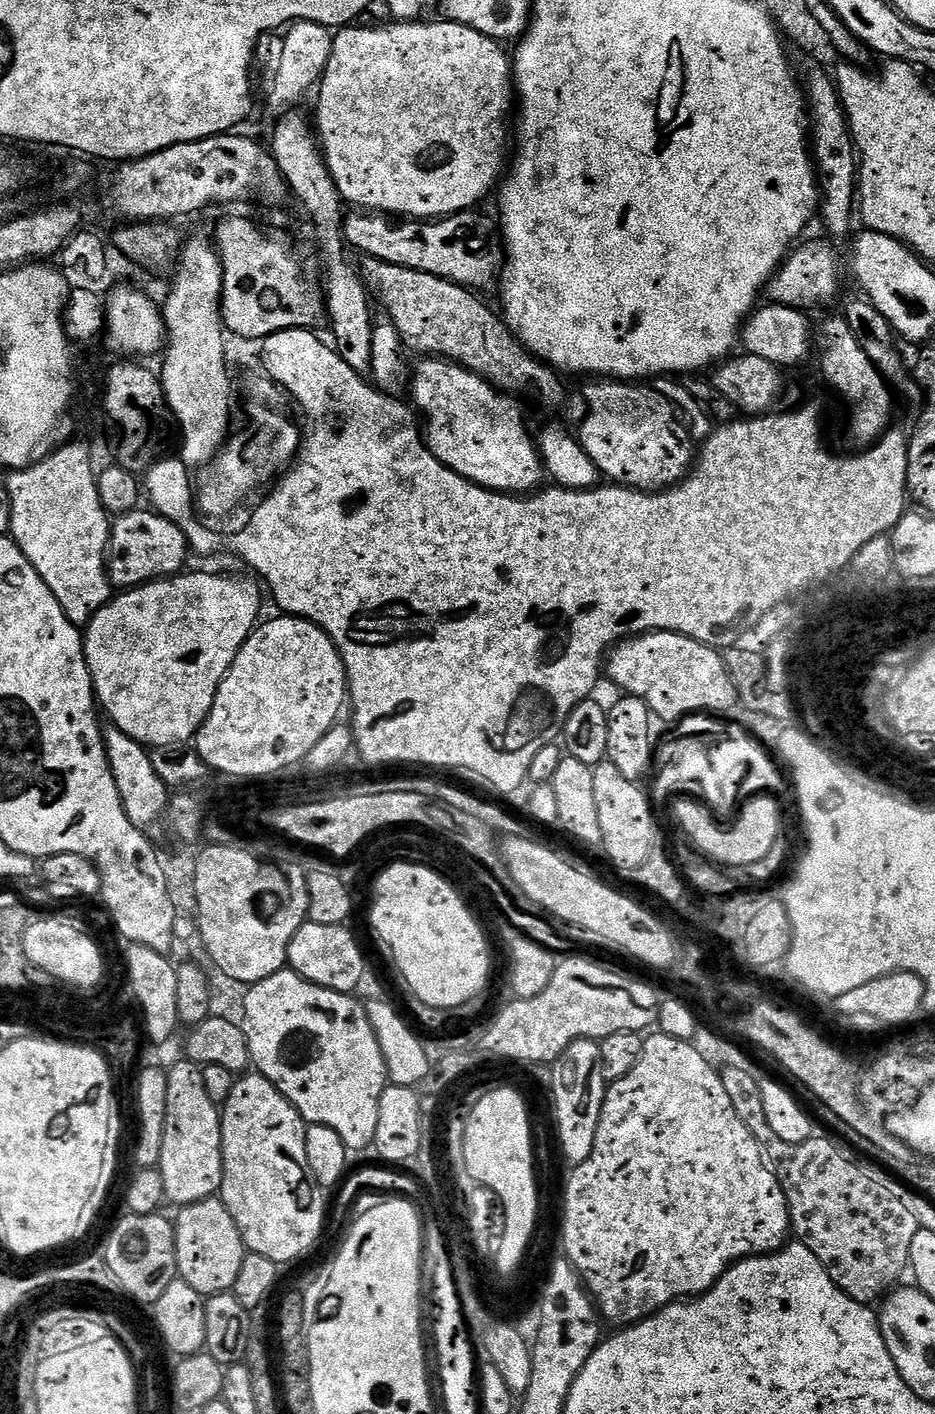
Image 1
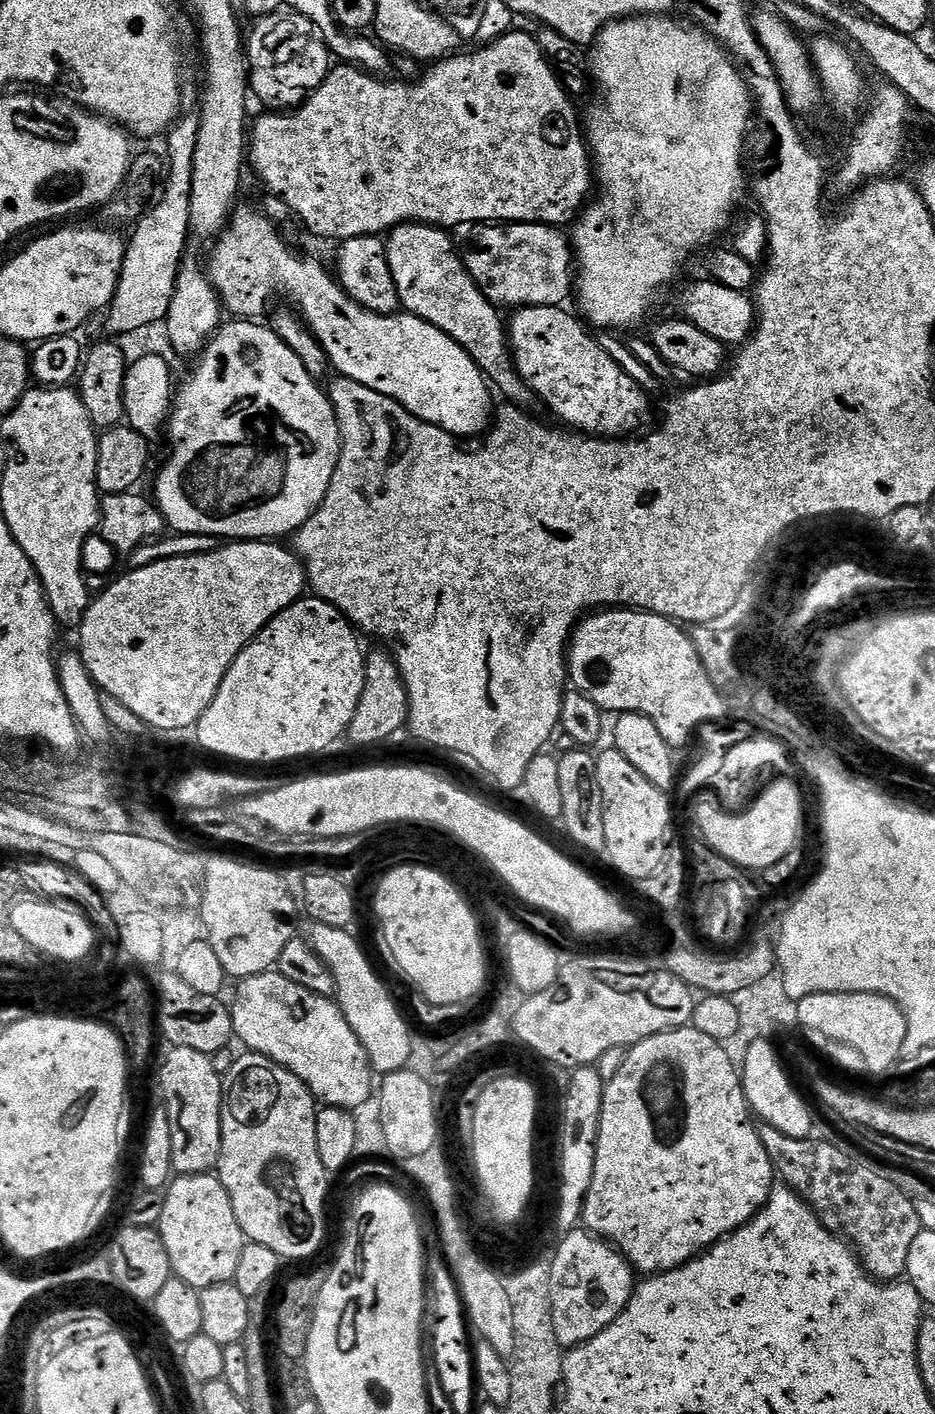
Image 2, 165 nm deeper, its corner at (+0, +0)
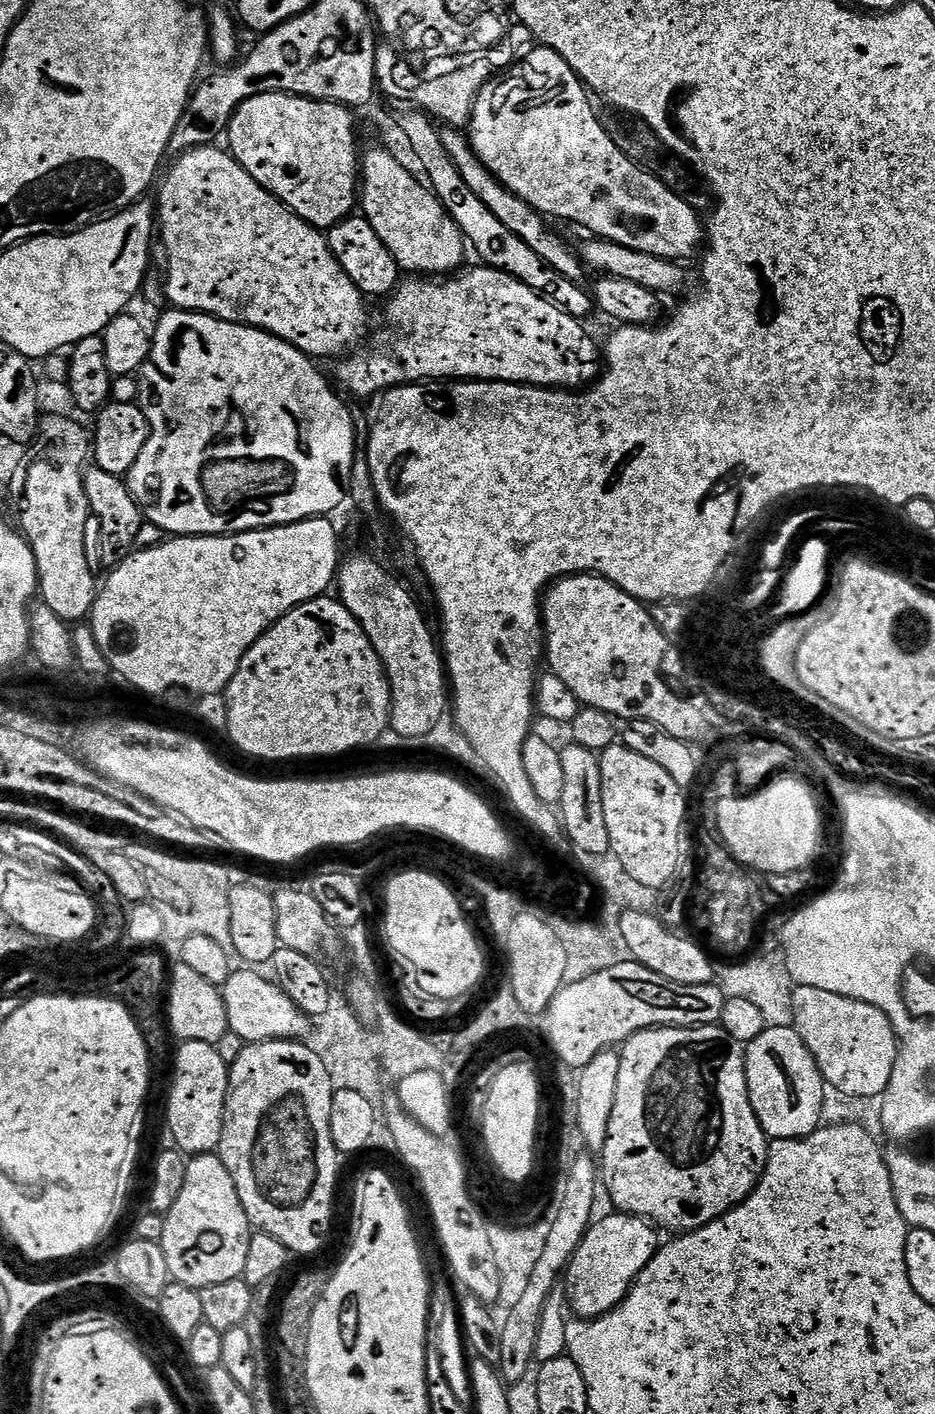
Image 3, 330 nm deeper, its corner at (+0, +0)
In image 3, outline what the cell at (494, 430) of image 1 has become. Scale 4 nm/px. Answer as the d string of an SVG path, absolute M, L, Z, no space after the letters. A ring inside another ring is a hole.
M209 146L190 149L186 155L179 157L168 172L158 197L158 240L164 243L164 276L162 275L162 292L169 300L169 305L185 312L202 312L206 316L217 316L220 320L229 320L231 324L246 324L250 328L261 328L309 358L316 356L336 356L340 358L349 351L350 346L361 343L360 339L368 332L368 312L364 309L366 296L347 276L346 270L338 262L328 244L327 235L321 229L306 223L298 214L294 214L277 196L266 191L258 181L241 166L231 151Z

